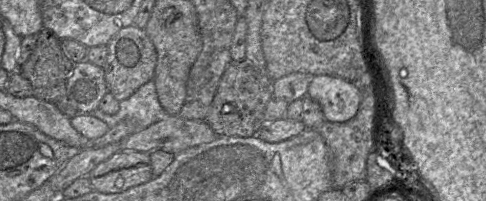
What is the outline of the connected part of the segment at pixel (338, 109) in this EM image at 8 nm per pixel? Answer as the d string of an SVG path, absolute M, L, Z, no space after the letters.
M330 75L313 76L306 96L319 103L329 122L350 120L361 101L361 93L353 82Z

